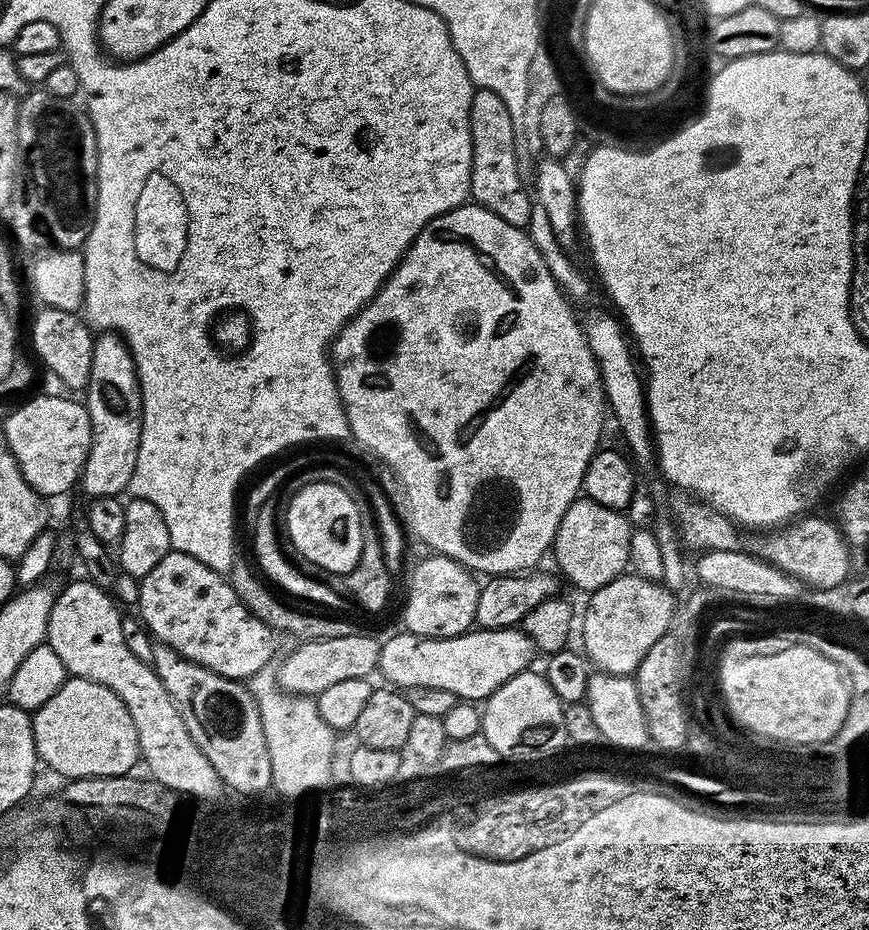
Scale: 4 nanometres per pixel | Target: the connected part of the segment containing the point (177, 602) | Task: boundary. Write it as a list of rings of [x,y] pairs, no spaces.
[[[173,550],[150,574],[139,577],[139,582],[138,616],[153,641],[165,643],[191,663],[234,681],[251,681],[269,667],[272,629],[246,610],[221,573],[210,570],[198,558],[190,558],[190,554]]]

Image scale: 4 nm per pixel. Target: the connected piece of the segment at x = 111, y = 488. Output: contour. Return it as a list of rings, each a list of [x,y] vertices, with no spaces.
[[[100,334],[92,345],[92,370],[86,389],[86,407],[90,426],[92,427],[92,446],[88,461],[84,463],[84,473],[80,475],[79,491],[84,491],[88,498],[97,500],[107,496],[119,497],[120,491],[128,488],[130,478],[134,474],[134,466],[138,462],[138,446],[142,434],[142,390],[140,379],[136,373],[136,363],[130,354],[128,345],[115,334]]]

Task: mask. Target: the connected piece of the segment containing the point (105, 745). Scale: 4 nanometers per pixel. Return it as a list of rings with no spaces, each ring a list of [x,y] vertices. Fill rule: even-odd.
[[[73,676],[65,679],[61,688],[35,712],[31,713],[34,730],[34,746],[41,765],[53,768],[58,775],[69,781],[86,779],[88,776],[127,776],[140,760],[138,730],[134,730],[134,718],[126,710],[122,700],[106,686]]]

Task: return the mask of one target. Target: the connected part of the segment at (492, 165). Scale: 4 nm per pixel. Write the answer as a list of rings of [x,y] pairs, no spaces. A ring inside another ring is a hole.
[[[481,88],[473,91],[472,108],[469,110],[472,134],[472,188],[471,199],[480,207],[490,210],[490,214],[496,214],[502,218],[502,222],[510,222],[510,226],[527,229],[533,223],[532,208],[534,212],[534,200],[520,189],[520,164],[516,161],[516,128],[512,125],[513,109],[498,98],[490,90]]]

